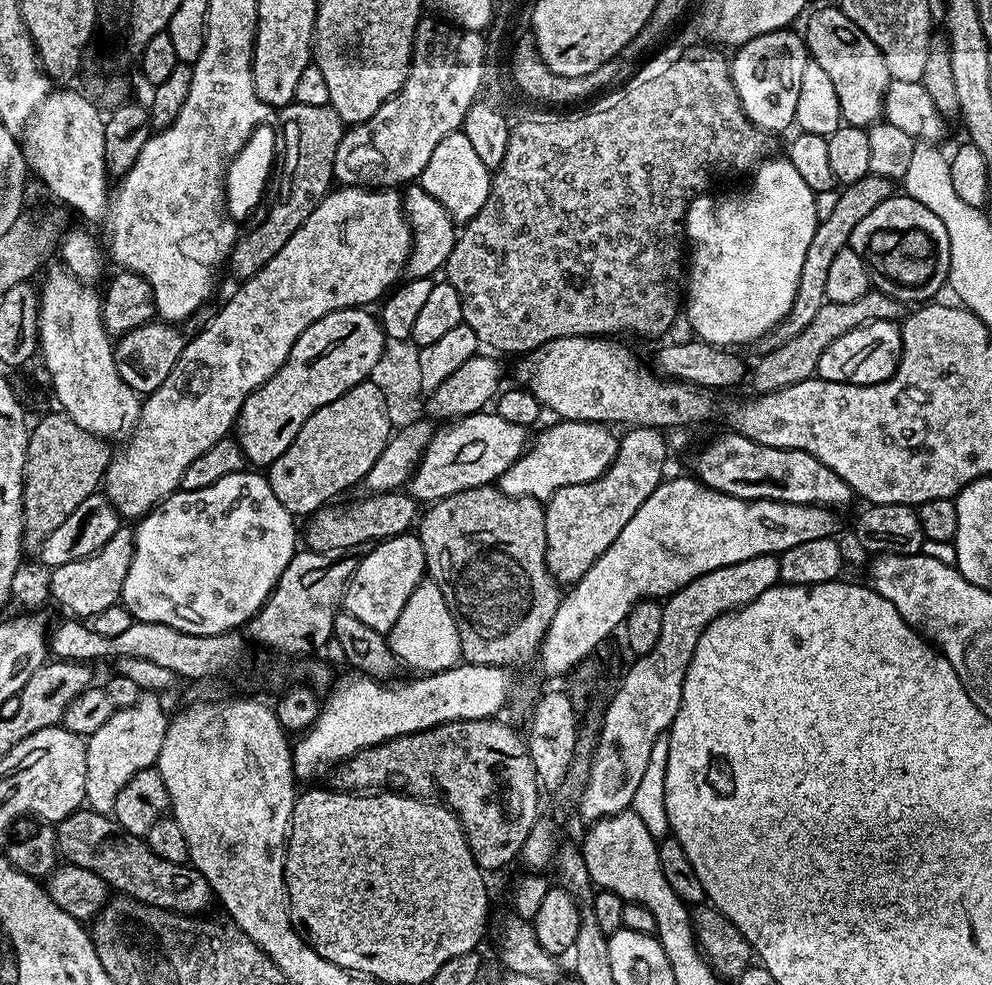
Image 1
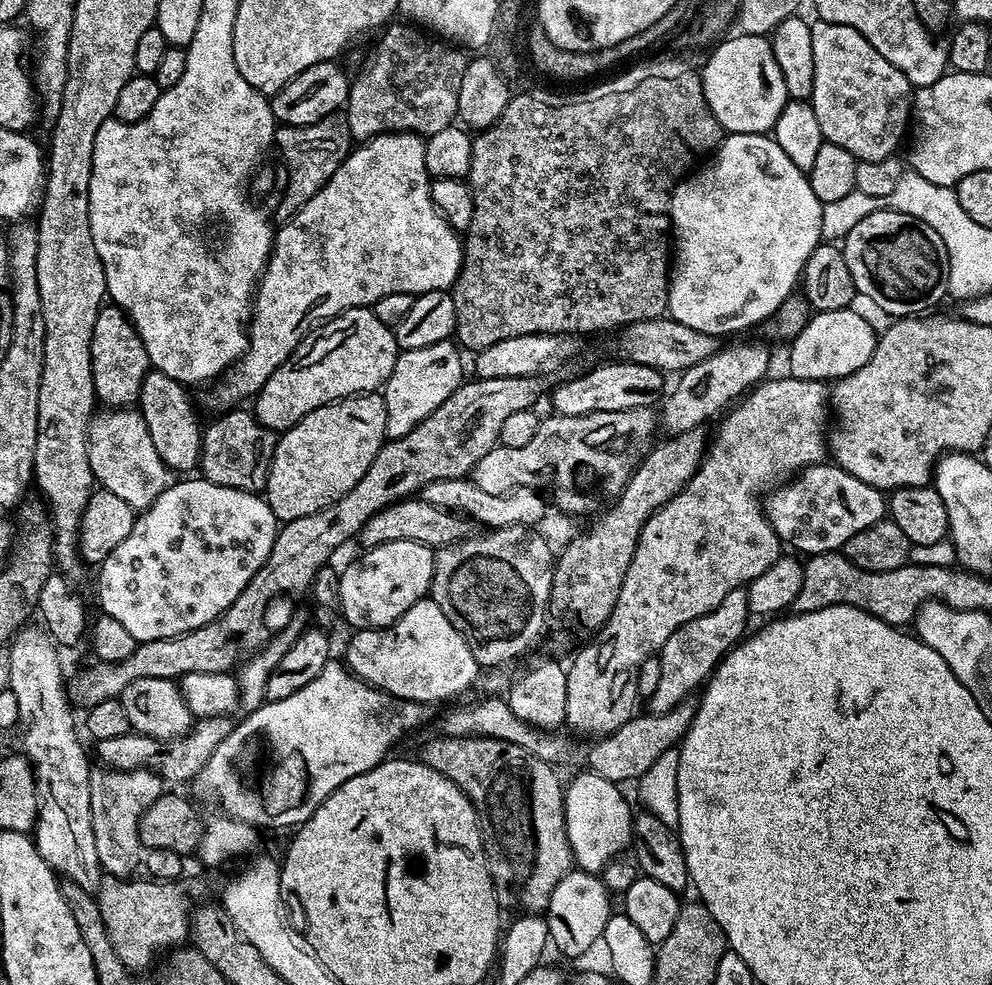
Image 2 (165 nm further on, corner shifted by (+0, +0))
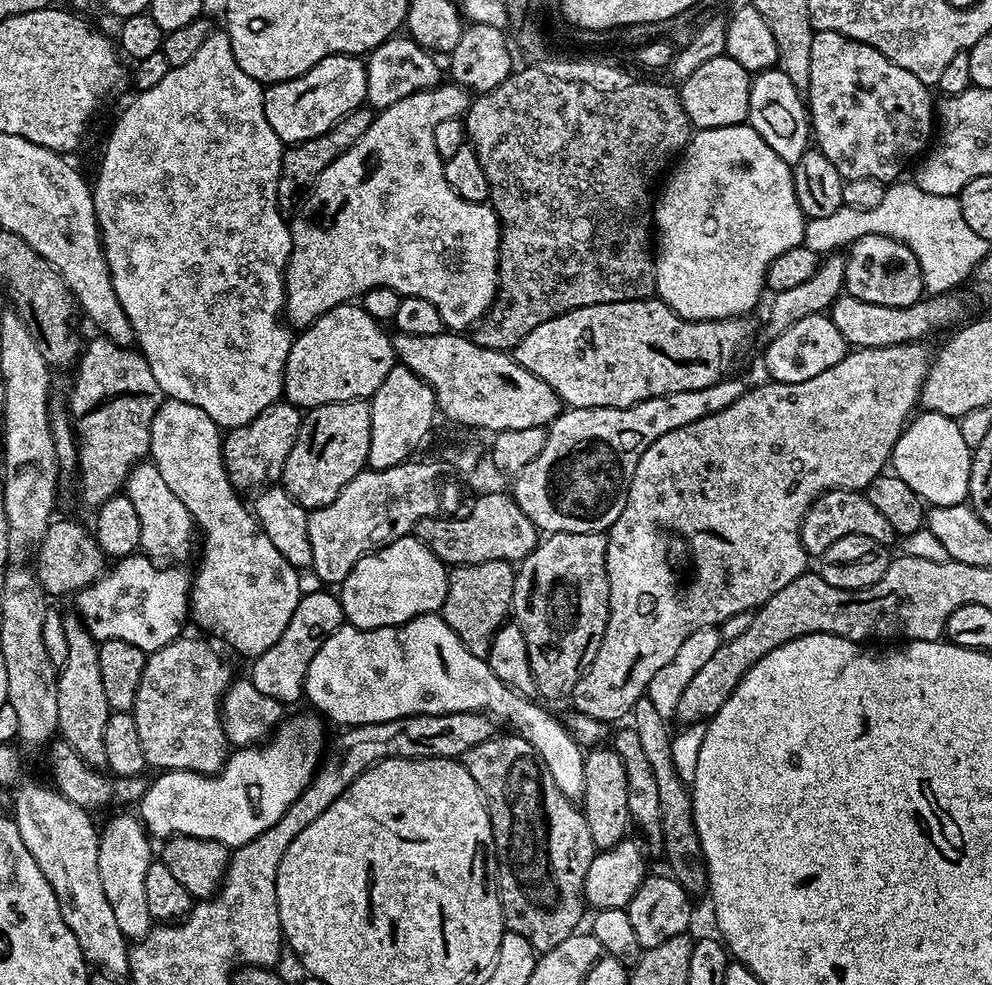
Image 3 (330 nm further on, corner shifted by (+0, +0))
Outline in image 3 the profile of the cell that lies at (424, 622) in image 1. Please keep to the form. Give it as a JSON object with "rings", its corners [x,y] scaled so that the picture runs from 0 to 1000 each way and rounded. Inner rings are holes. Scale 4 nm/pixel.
{"rings":[[[447,624],[418,625],[407,634],[395,638],[357,638],[345,636],[325,652],[317,672],[308,680],[306,707],[316,715],[318,722],[328,732],[336,731],[346,737],[380,735],[393,733],[397,729],[417,725],[454,725],[455,723],[486,723],[501,732],[513,735],[519,746],[525,747],[544,766],[544,773],[554,782],[558,798],[571,806],[571,810],[581,814],[589,806],[590,760],[583,754],[568,734],[565,735],[547,719],[547,714],[539,715],[539,710],[527,707],[512,694],[508,694],[494,680],[491,669],[474,664],[458,640],[448,630]]]}

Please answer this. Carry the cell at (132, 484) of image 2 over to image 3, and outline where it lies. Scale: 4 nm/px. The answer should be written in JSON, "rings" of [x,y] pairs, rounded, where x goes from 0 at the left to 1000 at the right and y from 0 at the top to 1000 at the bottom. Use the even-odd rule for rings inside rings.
{"rings":[[[142,469],[134,473],[129,482],[127,503],[136,521],[139,522],[139,531],[142,535],[140,555],[144,563],[158,571],[181,571],[190,560],[190,547],[196,544],[196,529],[193,522],[179,510],[175,497],[167,493],[163,481],[159,481],[159,473],[152,469]]]}

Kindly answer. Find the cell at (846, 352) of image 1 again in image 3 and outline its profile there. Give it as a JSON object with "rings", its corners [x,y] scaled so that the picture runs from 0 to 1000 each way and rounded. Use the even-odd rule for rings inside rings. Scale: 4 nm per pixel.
{"rings":[[[828,319],[808,323],[806,327],[800,327],[794,335],[789,335],[779,345],[773,346],[770,357],[770,374],[775,378],[777,385],[783,390],[803,390],[813,388],[813,384],[821,384],[824,380],[829,380],[829,376],[837,376],[837,372],[849,368],[849,363],[855,360],[857,351],[853,343],[849,341],[845,331],[841,331],[838,320]]]}

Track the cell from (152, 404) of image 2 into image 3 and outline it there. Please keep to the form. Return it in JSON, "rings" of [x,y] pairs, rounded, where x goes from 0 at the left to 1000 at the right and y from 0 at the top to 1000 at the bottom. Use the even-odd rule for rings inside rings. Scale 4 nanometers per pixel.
{"rings":[[[166,404],[159,412],[159,420],[155,420],[155,428],[151,432],[151,469],[159,473],[159,481],[163,481],[167,493],[175,497],[179,510],[188,514],[193,522],[197,535],[206,543],[206,565],[202,569],[202,578],[196,581],[194,603],[191,606],[191,622],[193,628],[208,642],[226,650],[240,663],[257,668],[272,658],[283,647],[292,626],[299,618],[304,604],[302,597],[303,582],[280,558],[276,550],[268,546],[268,542],[258,531],[257,523],[246,517],[243,501],[234,494],[226,472],[224,454],[224,436],[208,420],[208,416],[200,416],[200,412],[192,412],[192,408],[183,408]]]}

